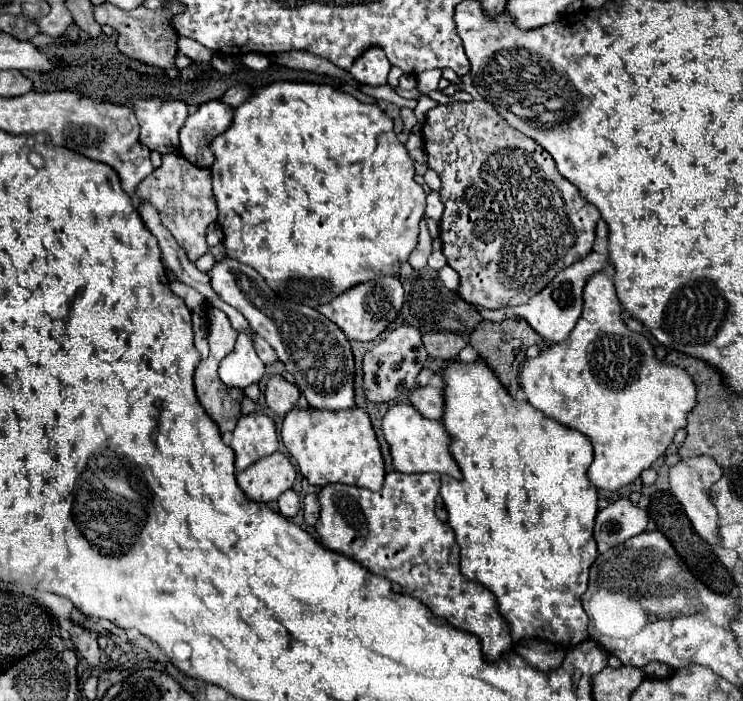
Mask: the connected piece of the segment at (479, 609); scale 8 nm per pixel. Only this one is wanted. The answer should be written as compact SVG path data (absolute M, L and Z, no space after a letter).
M389 472L381 490L371 492L359 486L329 484L321 488L321 516L315 530L321 544L345 554L369 572L397 582L405 594L421 600L439 618L445 618L461 632L479 638L487 662L497 662L513 646L509 624L499 614L497 600L479 582L467 580L459 570L459 546L453 528L435 516L439 474Z

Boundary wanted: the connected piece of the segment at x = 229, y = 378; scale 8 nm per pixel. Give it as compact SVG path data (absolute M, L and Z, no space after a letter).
M239 334L233 352L221 360L219 378L229 388L245 390L247 386L257 384L263 378L263 372L265 372L265 364L255 354L251 346L251 338Z

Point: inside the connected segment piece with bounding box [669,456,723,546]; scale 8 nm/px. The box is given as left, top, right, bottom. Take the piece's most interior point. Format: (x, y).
(691, 479)

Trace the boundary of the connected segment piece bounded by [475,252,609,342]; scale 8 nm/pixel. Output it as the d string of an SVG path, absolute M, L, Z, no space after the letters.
M589 252L585 260L573 262L573 266L567 266L565 270L561 270L561 274L557 274L549 282L549 286L545 286L545 290L541 290L537 296L533 296L529 304L513 306L513 308L497 308L497 310L487 310L483 306L475 306L475 310L485 320L491 320L491 322L501 322L501 320L507 320L507 318L513 318L513 316L521 316L545 340L549 340L549 342L563 342L563 340L567 340L569 332L573 330L575 322L581 316L581 310L583 310L583 288L587 284L587 278L593 276L593 274L597 274L597 272L601 272L605 268L603 262L609 262L605 254Z

